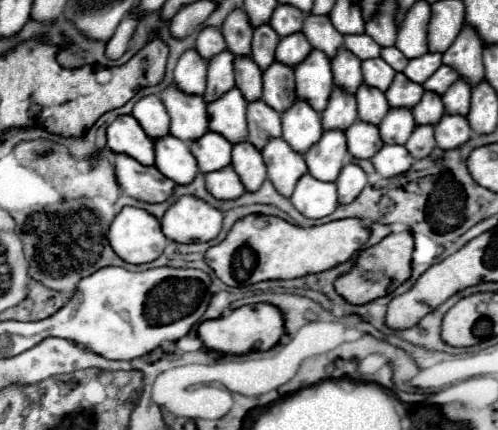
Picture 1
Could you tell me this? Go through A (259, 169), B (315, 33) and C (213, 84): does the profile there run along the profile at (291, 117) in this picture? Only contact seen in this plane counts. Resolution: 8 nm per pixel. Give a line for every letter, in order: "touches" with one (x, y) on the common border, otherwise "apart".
A: apart
B: apart
C: apart

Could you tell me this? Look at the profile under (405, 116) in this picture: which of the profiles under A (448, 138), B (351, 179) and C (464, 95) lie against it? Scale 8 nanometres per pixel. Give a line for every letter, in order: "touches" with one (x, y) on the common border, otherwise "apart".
A: apart
B: apart
C: apart

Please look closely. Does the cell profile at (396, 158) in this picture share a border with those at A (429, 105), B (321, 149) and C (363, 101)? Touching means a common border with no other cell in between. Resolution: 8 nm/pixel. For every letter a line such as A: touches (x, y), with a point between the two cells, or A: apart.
A: apart
B: apart
C: apart

